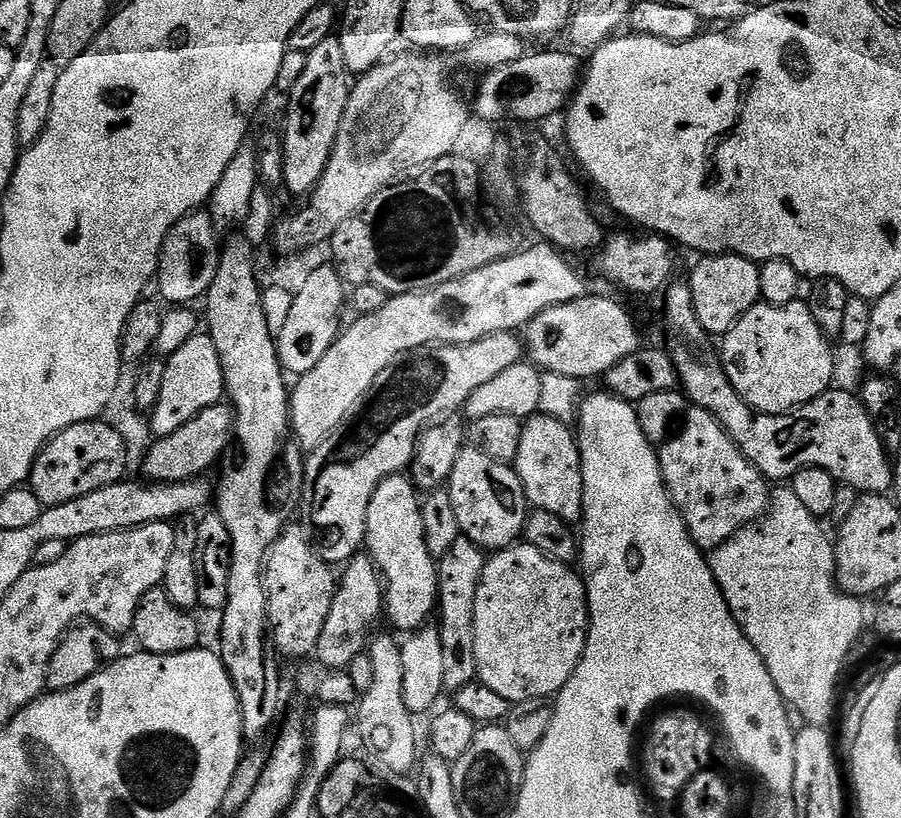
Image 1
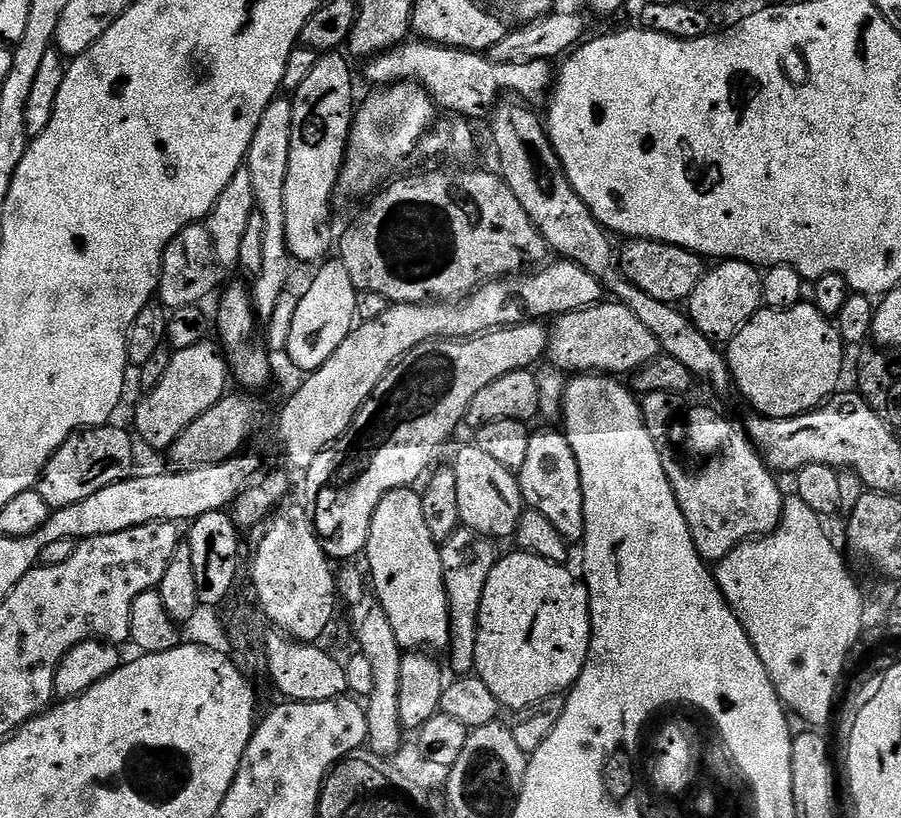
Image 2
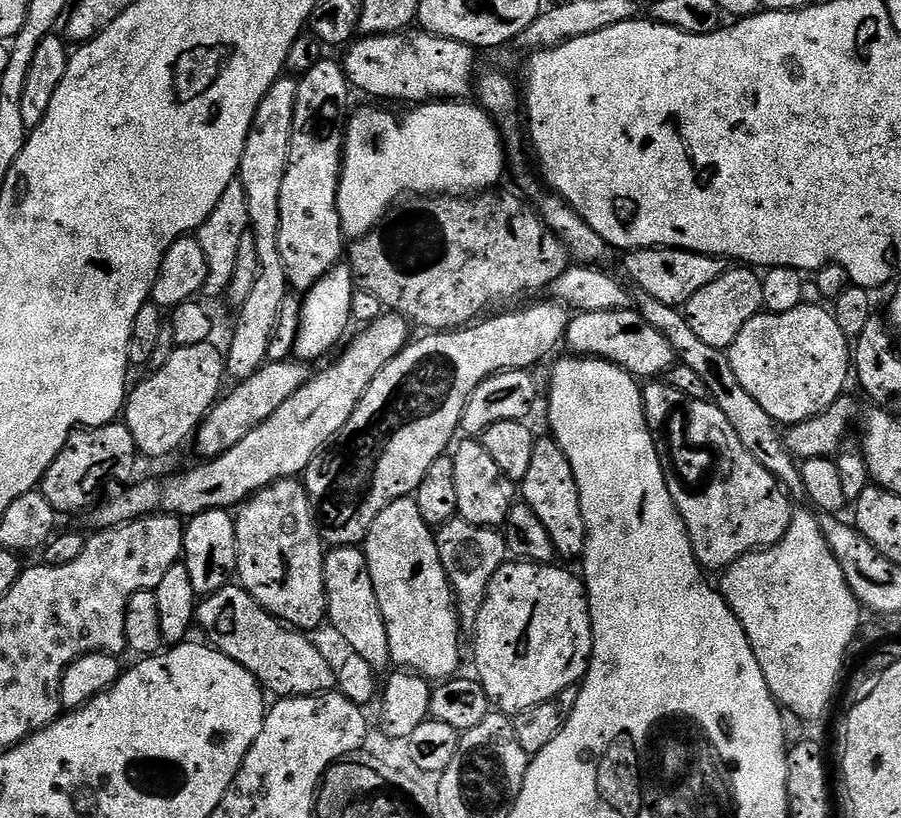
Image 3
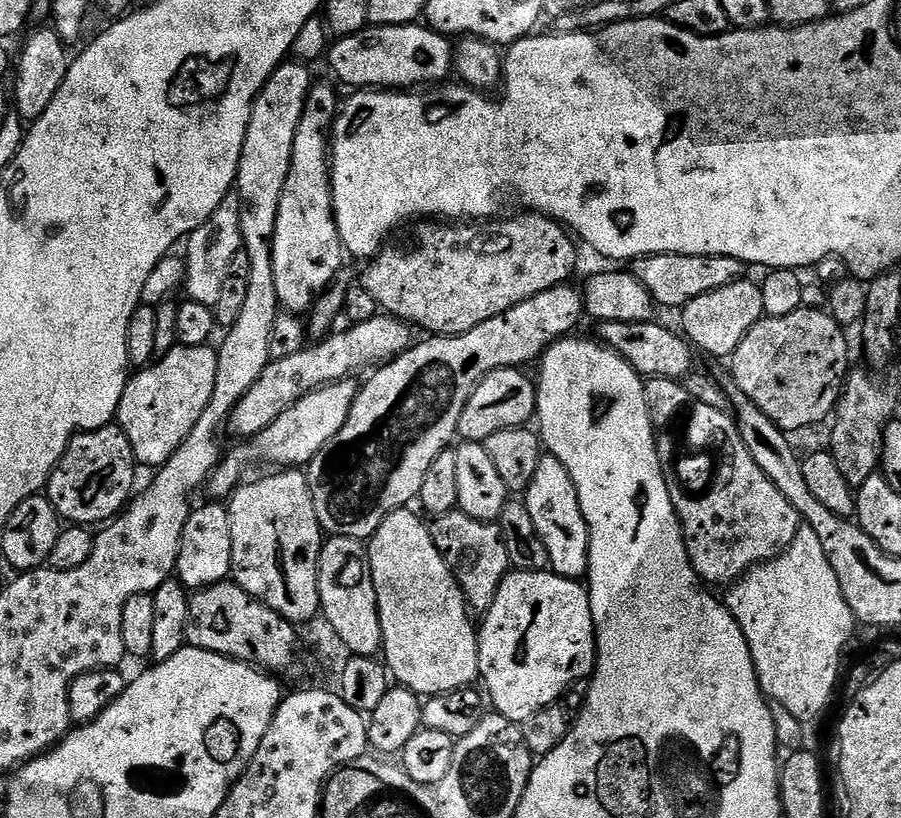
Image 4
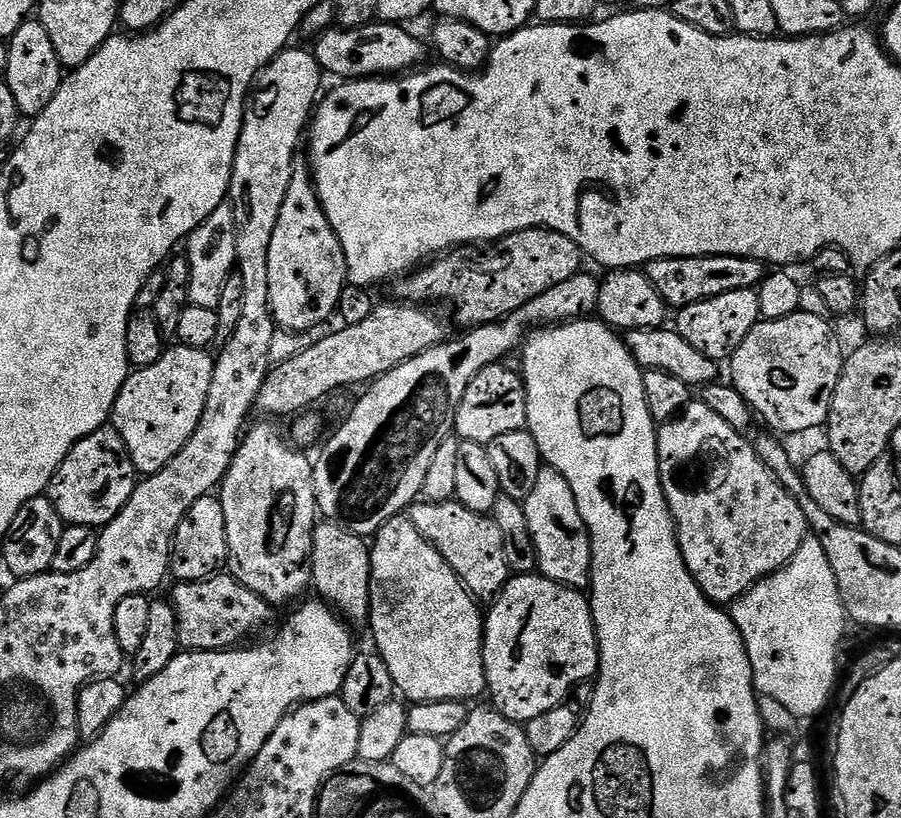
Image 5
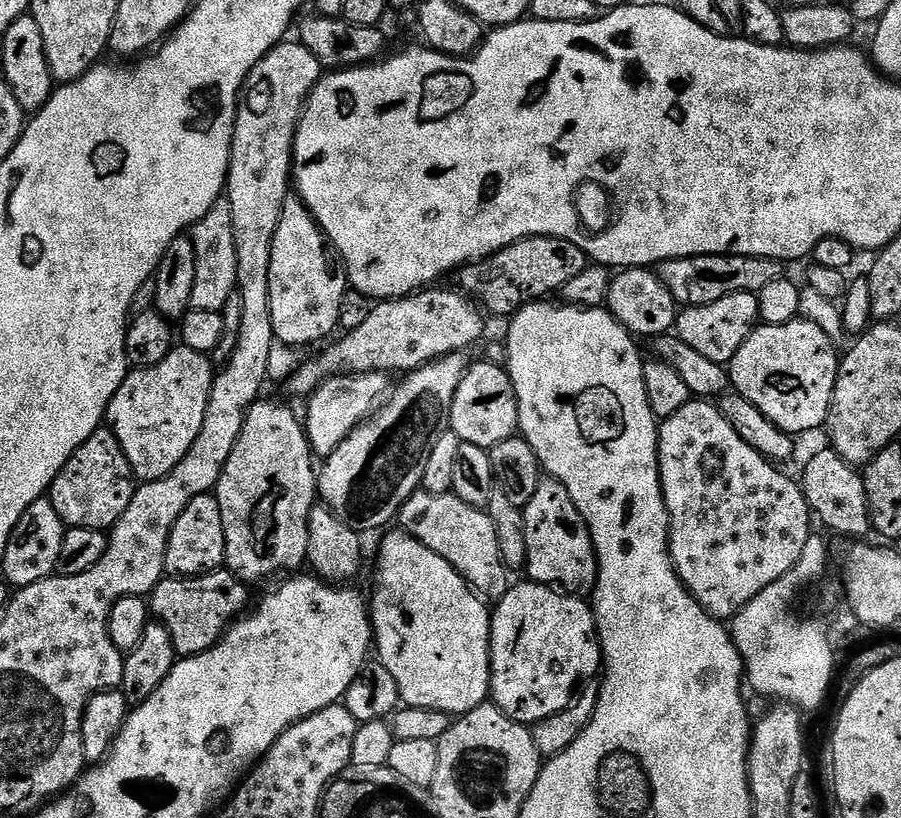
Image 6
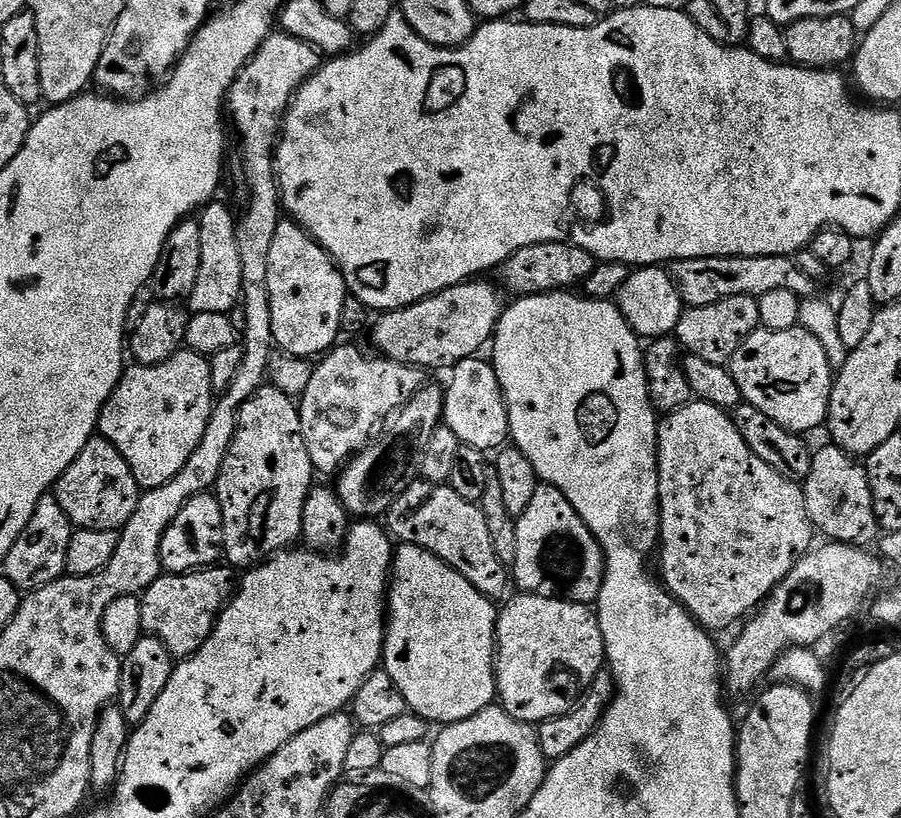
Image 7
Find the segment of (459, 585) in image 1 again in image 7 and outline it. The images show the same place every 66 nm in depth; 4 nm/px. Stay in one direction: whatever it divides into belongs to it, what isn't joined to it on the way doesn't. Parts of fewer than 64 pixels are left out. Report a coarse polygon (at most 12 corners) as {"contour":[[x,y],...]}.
{"contour":[[412,483],[386,528],[489,600],[510,588],[484,510],[448,484]]}

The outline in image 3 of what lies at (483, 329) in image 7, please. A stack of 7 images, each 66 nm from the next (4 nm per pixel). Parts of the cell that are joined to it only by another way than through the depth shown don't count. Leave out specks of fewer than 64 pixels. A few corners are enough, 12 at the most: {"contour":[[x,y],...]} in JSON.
{"contour":[[265,363],[217,400],[194,441],[215,458],[262,426],[310,379],[307,363]]}

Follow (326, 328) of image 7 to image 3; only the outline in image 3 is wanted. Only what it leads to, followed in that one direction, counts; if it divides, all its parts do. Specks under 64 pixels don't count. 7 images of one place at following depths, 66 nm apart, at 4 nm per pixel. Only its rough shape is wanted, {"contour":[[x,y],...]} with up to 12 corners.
{"contour":[[298,80],[278,250],[300,294],[341,263],[350,85]]}

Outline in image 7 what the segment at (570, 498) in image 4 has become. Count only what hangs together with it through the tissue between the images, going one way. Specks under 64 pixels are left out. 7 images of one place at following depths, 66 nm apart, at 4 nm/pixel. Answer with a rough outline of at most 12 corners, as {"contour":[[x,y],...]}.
{"contour":[[540,483],[515,517],[521,593],[595,605],[604,551]]}

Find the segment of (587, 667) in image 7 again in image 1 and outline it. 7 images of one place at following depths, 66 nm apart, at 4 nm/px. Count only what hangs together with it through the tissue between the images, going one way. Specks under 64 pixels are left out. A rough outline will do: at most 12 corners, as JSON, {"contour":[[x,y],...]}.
{"contour":[[517,542],[474,598],[479,683],[509,705],[584,657],[581,573]]}

